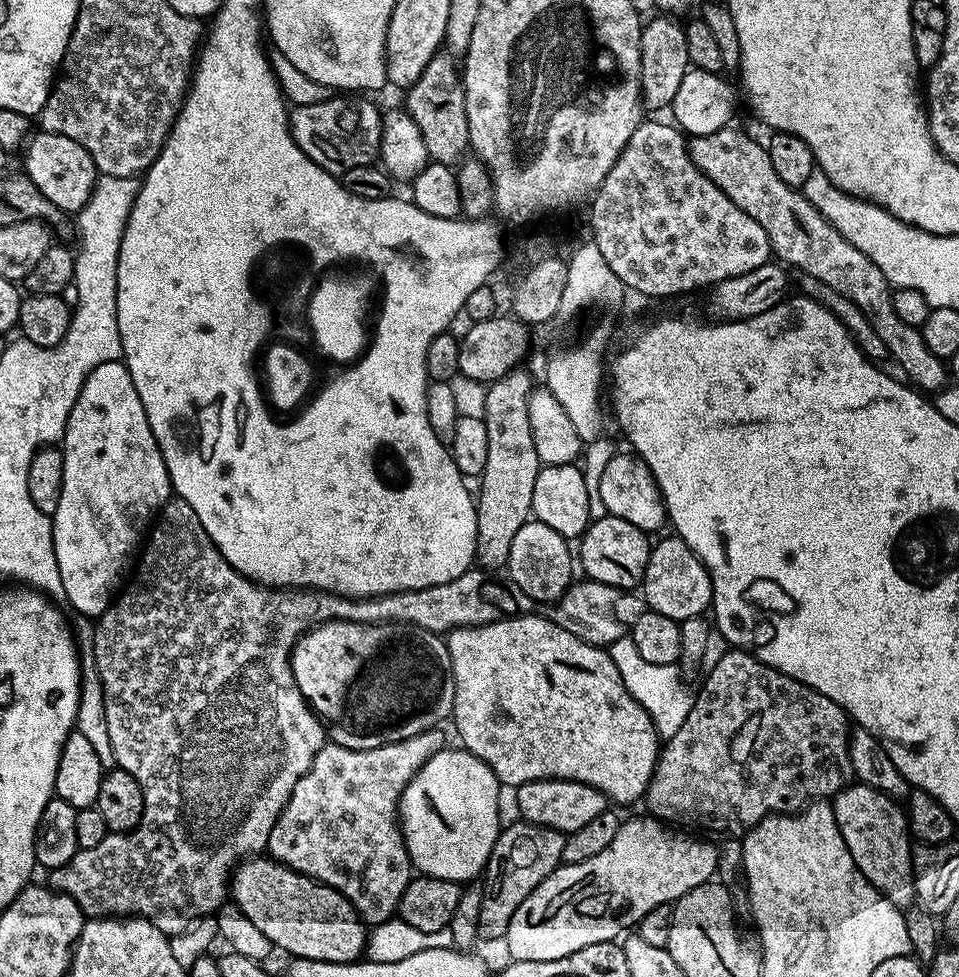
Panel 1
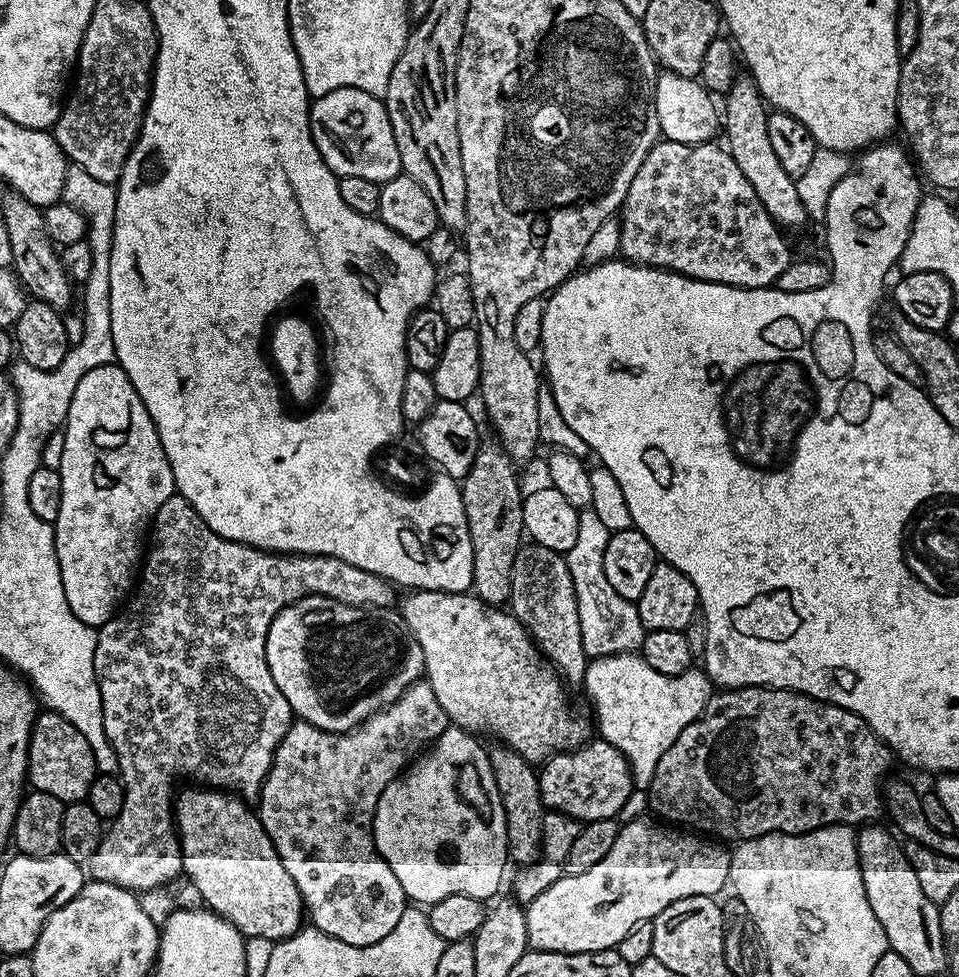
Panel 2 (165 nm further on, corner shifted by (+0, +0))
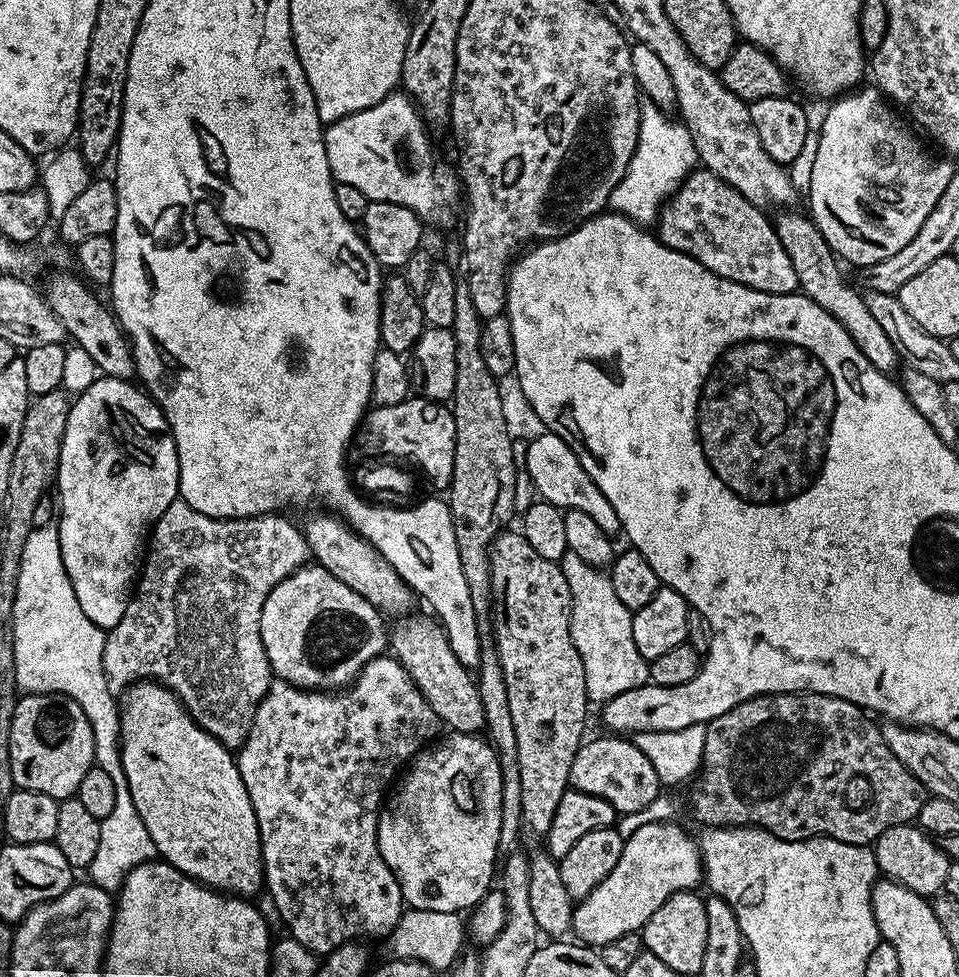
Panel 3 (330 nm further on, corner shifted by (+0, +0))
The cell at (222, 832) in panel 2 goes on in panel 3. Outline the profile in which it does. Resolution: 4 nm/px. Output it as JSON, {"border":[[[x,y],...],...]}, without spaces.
{"border":[[[142,680],[131,685],[123,693],[123,696],[120,709],[120,761],[124,767],[130,798],[134,802],[134,810],[138,810],[138,818],[142,818],[142,826],[146,826],[150,838],[154,838],[157,857],[163,860],[164,863],[174,866],[190,879],[198,880],[201,884],[207,884],[209,888],[215,888],[218,892],[241,898],[252,898],[256,891],[261,891],[264,888],[262,846],[260,845],[254,806],[250,802],[250,794],[246,794],[246,786],[242,782],[242,774],[239,766],[236,765],[233,753],[225,744],[218,742],[218,738],[214,738],[210,733],[202,730],[198,726],[198,722],[194,722],[194,718],[184,709],[183,702],[169,688],[164,688],[151,680]]]}

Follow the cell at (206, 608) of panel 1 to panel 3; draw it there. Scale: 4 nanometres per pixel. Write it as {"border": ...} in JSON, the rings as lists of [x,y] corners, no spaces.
{"border":[[[177,498],[173,504],[166,506],[162,518],[158,518],[158,522],[152,527],[146,541],[146,555],[142,560],[138,583],[126,606],[126,614],[122,614],[122,622],[118,622],[118,626],[107,629],[102,662],[109,686],[113,690],[124,690],[139,681],[151,680],[164,688],[169,688],[183,702],[184,709],[194,718],[194,722],[198,722],[198,726],[202,730],[210,733],[214,738],[218,738],[218,742],[225,744],[229,750],[239,749],[246,735],[246,721],[251,717],[256,705],[260,703],[260,699],[268,693],[268,686],[274,679],[272,669],[268,667],[266,650],[262,646],[262,634],[260,633],[262,606],[266,602],[270,590],[274,590],[274,586],[278,586],[278,582],[282,582],[290,574],[303,568],[305,564],[309,563],[309,560],[308,543],[303,531],[297,525],[295,528],[284,517],[284,514],[251,516],[237,520],[215,520],[194,510],[186,501]]]}

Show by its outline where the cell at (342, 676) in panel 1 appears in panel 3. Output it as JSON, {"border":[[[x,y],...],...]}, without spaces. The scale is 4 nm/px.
{"border":[[[309,562],[290,574],[266,598],[262,606],[262,646],[266,650],[268,667],[277,680],[284,680],[295,688],[329,694],[343,690],[359,676],[361,670],[389,647],[390,632],[384,629],[385,617],[362,594],[354,594],[350,586],[338,582],[321,564]]]}

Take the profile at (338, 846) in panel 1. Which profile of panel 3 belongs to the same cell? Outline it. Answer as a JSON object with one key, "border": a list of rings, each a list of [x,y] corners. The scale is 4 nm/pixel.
{"border":[[[388,654],[374,657],[347,688],[331,694],[310,692],[303,688],[295,688],[284,680],[273,679],[268,686],[268,693],[256,705],[235,762],[240,768],[242,782],[246,786],[246,794],[250,794],[250,802],[254,806],[254,814],[257,818],[258,834],[262,846],[262,862],[264,863],[264,888],[272,895],[272,904],[276,907],[281,922],[288,927],[287,935],[312,953],[327,954],[334,951],[340,944],[364,938],[360,936],[387,937],[406,911],[402,890],[398,886],[390,866],[386,866],[386,862],[378,850],[376,824],[380,821],[380,810],[386,799],[386,789],[397,779],[398,773],[411,761],[412,757],[437,735],[437,733],[435,734],[436,728],[438,729],[438,721],[434,710],[416,688],[415,682],[411,680],[410,674],[403,668],[399,660]]]}

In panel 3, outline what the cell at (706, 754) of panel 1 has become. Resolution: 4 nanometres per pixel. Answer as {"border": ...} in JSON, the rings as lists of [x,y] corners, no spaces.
{"border":[[[778,692],[774,696],[756,696],[714,718],[707,724],[705,732],[703,764],[698,775],[691,781],[692,793],[688,796],[688,804],[692,807],[693,818],[708,828],[762,828],[783,840],[812,840],[816,836],[829,836],[838,842],[868,846],[886,830],[890,830],[890,826],[913,823],[918,810],[922,810],[922,802],[929,798],[922,782],[918,782],[918,778],[914,778],[914,774],[910,774],[910,770],[906,770],[906,766],[894,758],[894,750],[886,746],[884,735],[880,733],[880,724],[865,709],[842,698],[813,692]]]}

